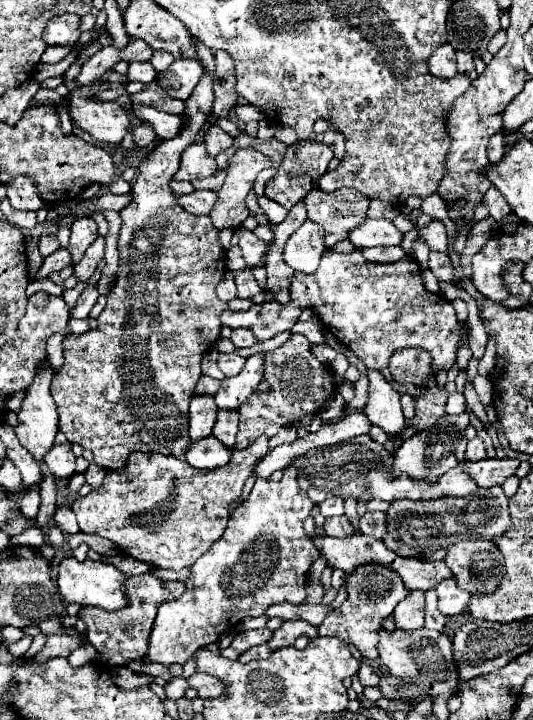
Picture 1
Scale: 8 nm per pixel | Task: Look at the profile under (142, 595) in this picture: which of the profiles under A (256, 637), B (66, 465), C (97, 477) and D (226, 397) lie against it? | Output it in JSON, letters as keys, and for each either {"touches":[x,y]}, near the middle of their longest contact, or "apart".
{"A":"apart","B":"apart","C":"apart","D":"apart"}

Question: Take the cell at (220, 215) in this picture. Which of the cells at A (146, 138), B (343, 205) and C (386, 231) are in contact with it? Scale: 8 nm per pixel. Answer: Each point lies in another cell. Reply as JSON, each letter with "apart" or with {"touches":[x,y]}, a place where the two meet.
{"A":"apart","B":"apart","C":"apart"}

